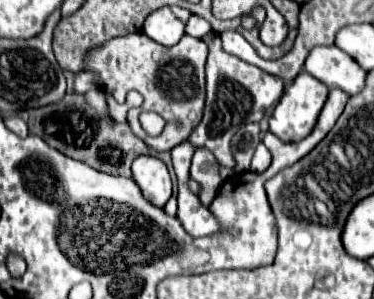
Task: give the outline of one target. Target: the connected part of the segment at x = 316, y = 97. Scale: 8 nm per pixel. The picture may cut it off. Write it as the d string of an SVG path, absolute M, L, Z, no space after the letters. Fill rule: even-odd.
M305 70L299 72L299 76L285 86L285 92L283 92L281 100L279 100L279 104L275 106L275 110L269 118L269 130L285 142L301 140L303 136L307 136L313 130L313 126L317 122L317 116L319 116L319 112L321 112L321 108L327 100L327 94L329 94L329 88L323 82L319 82L317 78L313 78Z

